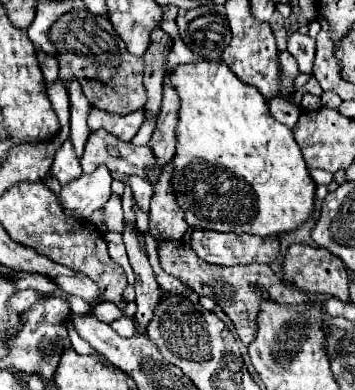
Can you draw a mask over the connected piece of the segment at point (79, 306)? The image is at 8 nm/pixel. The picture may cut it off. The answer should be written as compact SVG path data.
M57 289L52 293L48 293L45 295L42 295L43 297L48 296L60 296L68 300L71 304L71 311L75 314L83 314L83 315L93 315L93 308L91 305L87 302L85 302L80 297L77 297L75 295L68 294L61 289Z

